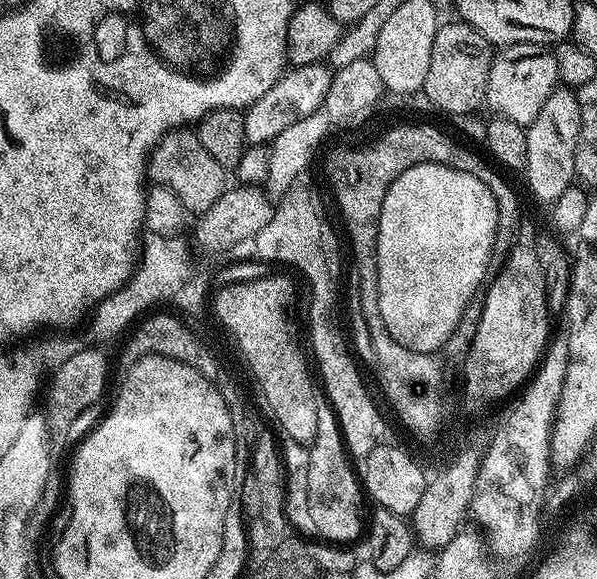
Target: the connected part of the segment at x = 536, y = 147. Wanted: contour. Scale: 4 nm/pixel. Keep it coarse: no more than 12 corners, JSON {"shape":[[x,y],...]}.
{"shape":[[557,88],[526,127],[527,186],[554,204],[576,181],[579,99]]}

